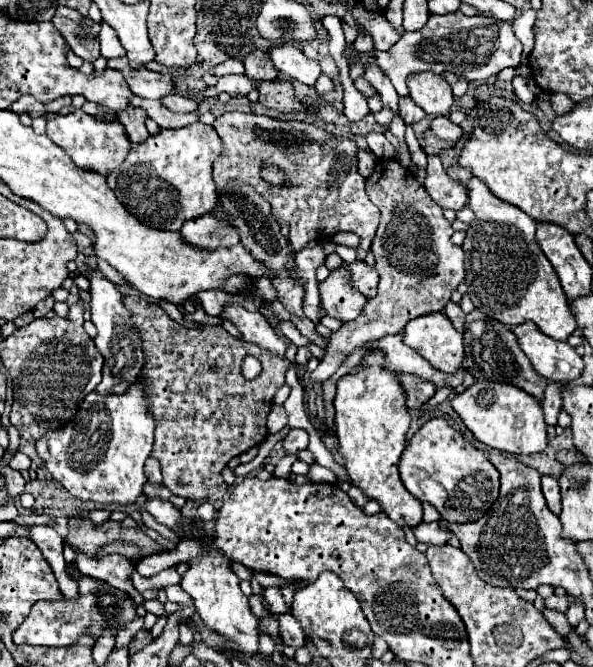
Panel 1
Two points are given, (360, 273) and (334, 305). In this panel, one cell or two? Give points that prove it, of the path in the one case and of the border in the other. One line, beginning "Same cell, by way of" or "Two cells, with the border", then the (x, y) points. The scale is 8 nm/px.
Two cells, with the border (347, 265), (347, 271), (349, 271), (350, 273), (350, 282), (355, 286), (355, 289), (358, 289), (359, 293), (362, 293), (368, 300)

